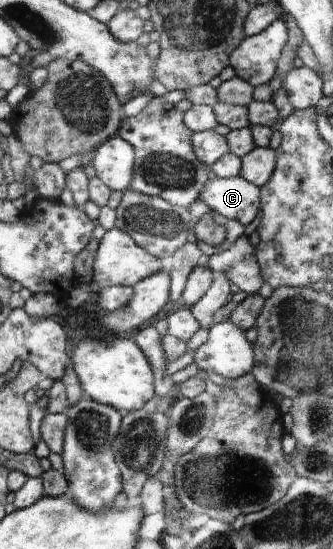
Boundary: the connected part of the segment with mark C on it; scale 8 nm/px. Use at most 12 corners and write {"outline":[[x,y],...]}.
{"outline":[[240,174],[208,181],[200,199],[224,226],[259,214],[261,189]]}

